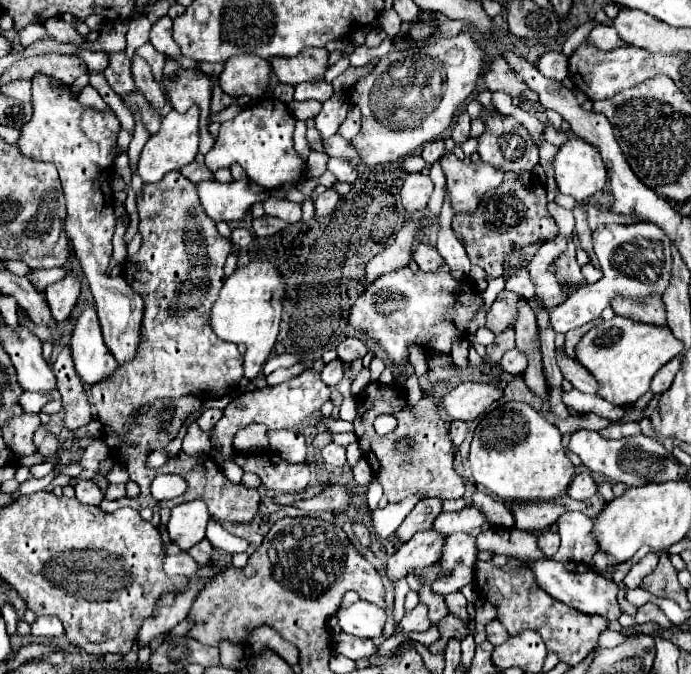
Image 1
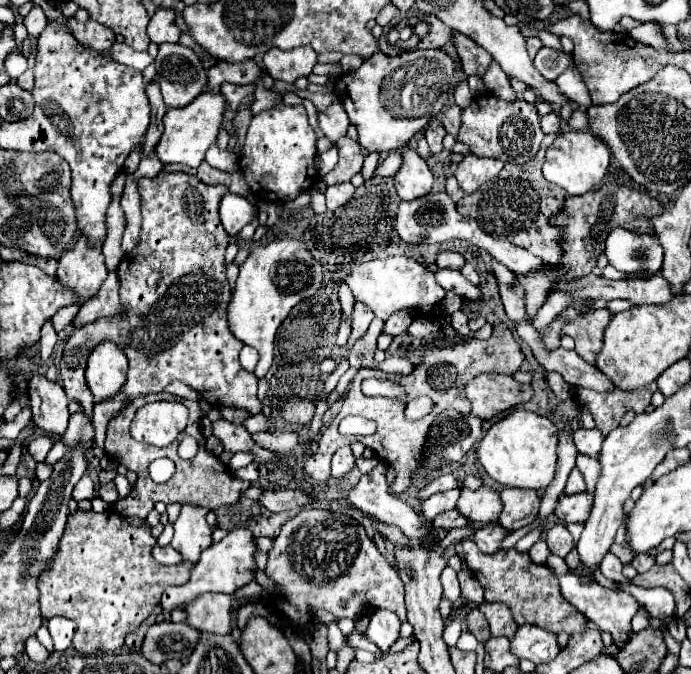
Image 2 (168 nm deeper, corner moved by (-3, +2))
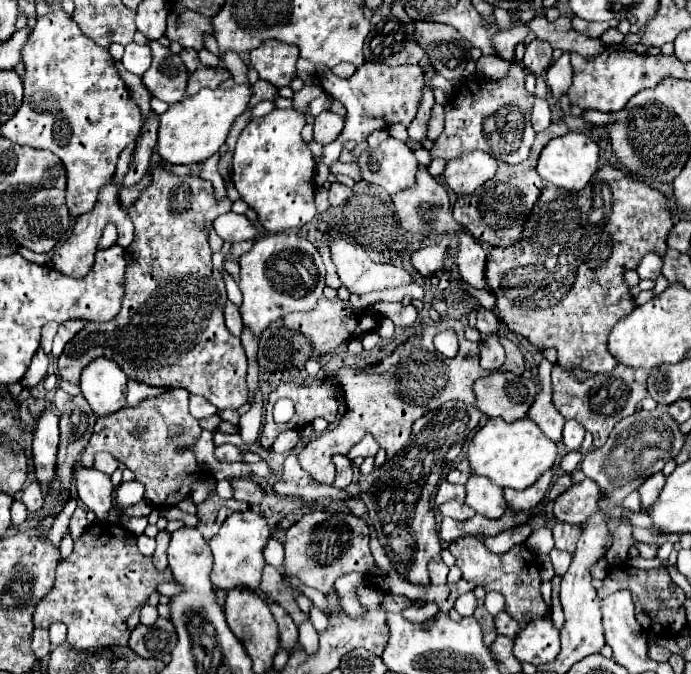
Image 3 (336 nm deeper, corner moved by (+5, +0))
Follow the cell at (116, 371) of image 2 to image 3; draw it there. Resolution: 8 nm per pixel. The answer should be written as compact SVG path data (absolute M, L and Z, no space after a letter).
M96 358L84 368L80 386L96 416L114 414L126 404L126 380L122 368L108 358Z

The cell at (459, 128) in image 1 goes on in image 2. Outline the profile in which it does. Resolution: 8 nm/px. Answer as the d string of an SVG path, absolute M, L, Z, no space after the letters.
M448 106L444 108L444 114L442 114L442 126L446 128L448 134L456 136L460 132L460 126L462 126L462 108L460 106Z

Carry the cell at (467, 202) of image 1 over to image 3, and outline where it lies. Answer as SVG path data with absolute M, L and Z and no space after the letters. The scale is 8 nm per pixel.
M474 150L450 160L444 170L446 184L456 194L472 194L486 180L490 180L498 170L498 162L486 152Z

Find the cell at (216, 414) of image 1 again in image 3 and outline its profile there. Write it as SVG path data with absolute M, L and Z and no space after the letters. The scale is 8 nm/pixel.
M190 394L190 414L194 418L206 418L206 416L212 416L216 414L218 408L214 404L208 404L208 400L204 396L196 396L196 394Z

